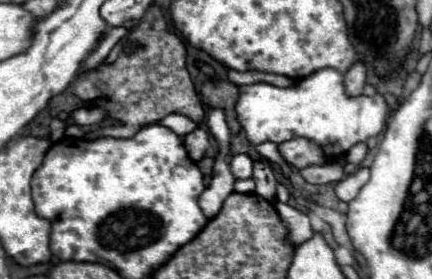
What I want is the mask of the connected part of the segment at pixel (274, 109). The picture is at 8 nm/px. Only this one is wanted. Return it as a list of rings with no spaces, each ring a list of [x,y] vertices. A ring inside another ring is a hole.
[[[322,69],[286,89],[268,83],[242,85],[236,115],[252,145],[260,145],[264,141],[280,144],[294,137],[306,137],[314,139],[328,159],[336,161],[348,153],[352,145],[362,143],[368,137],[376,137],[382,131],[389,107],[379,93],[374,97],[348,97],[344,93],[342,73],[336,69]]]

